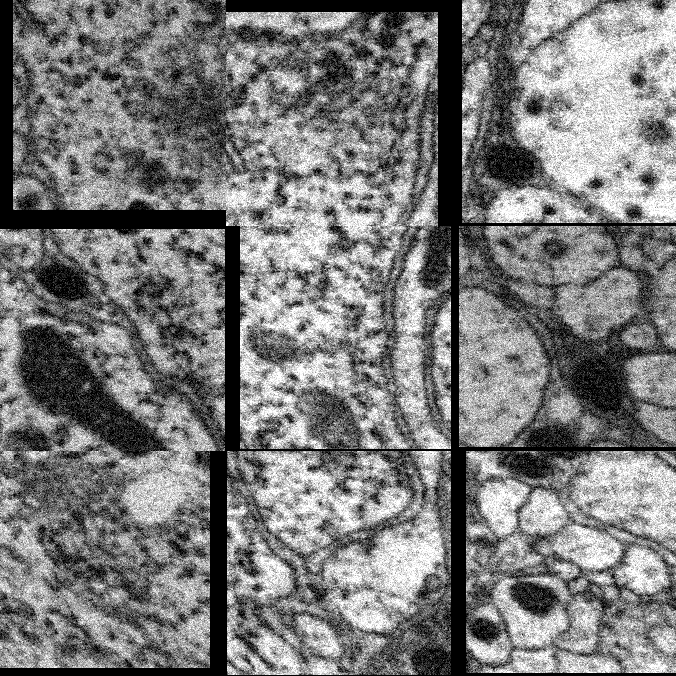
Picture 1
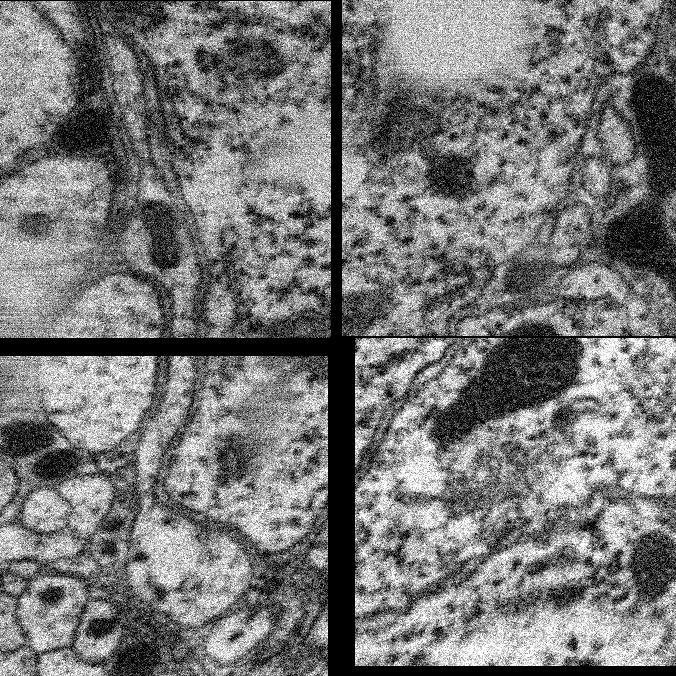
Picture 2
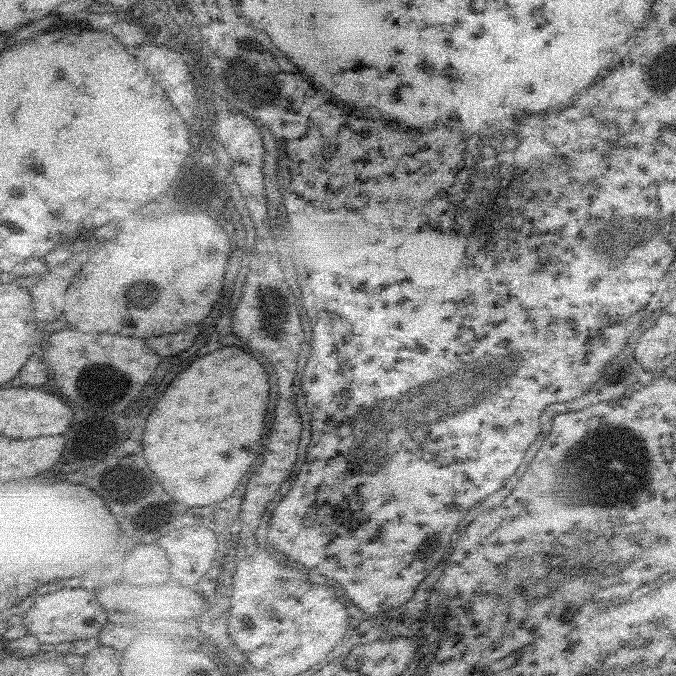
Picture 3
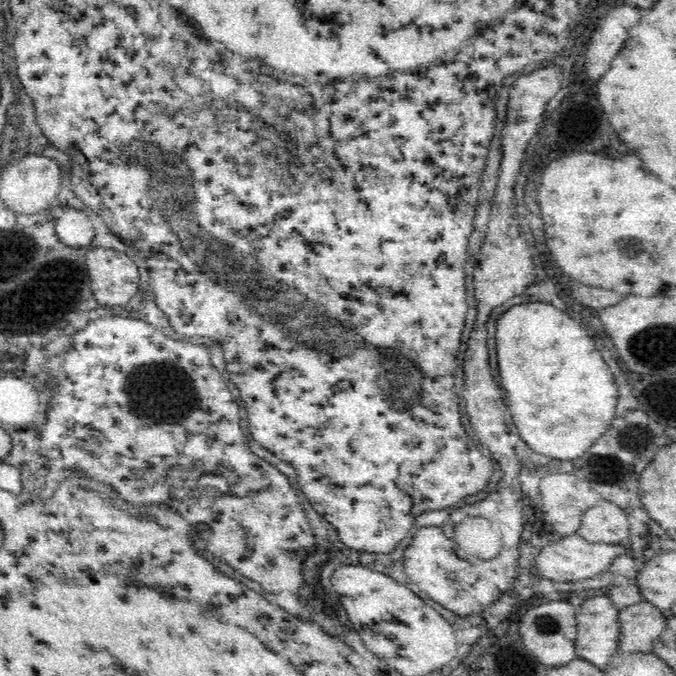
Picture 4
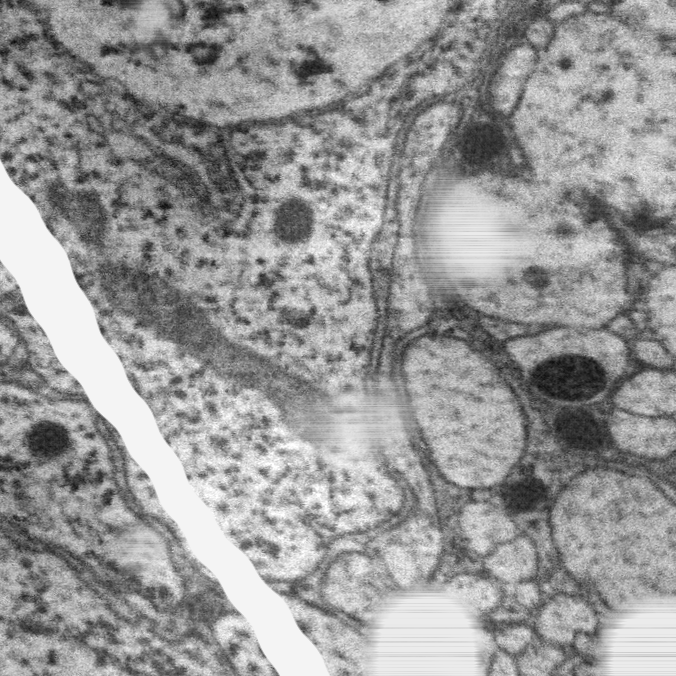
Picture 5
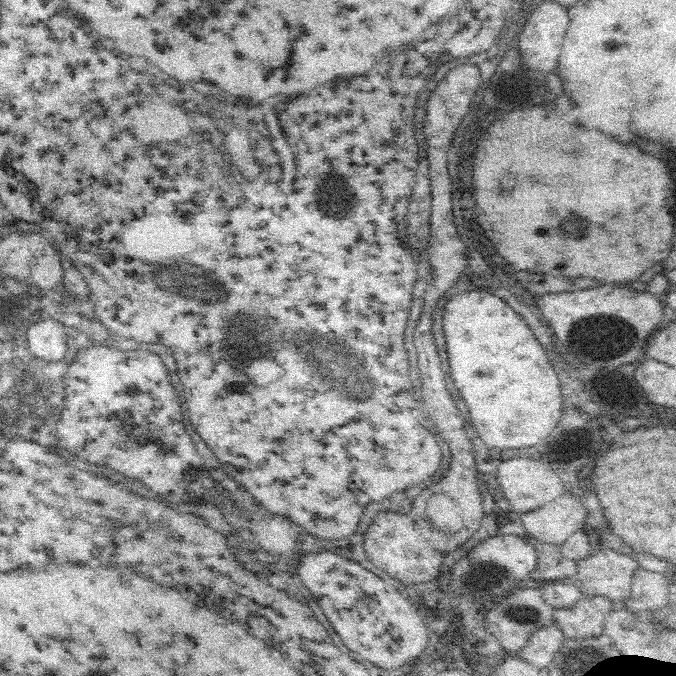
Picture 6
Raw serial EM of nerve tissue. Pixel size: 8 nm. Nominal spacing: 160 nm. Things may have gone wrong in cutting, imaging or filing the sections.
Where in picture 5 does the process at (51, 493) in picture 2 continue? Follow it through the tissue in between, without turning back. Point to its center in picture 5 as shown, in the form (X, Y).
(508, 564)

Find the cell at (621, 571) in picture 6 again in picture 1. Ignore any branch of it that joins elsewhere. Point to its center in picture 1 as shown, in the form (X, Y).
(643, 571)

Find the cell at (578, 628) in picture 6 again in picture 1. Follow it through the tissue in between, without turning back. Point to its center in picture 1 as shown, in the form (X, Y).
(582, 636)

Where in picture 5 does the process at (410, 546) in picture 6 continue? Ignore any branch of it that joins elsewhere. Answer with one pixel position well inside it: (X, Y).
(351, 585)

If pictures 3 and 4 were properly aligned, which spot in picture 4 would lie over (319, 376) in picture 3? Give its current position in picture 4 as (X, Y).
(450, 323)

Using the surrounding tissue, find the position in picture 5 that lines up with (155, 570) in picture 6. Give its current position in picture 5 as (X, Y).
(70, 616)

